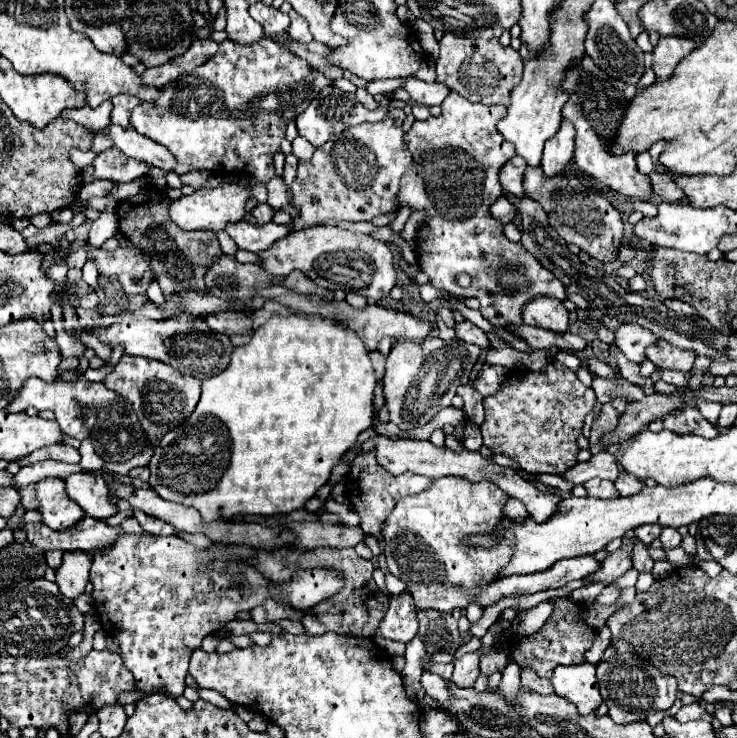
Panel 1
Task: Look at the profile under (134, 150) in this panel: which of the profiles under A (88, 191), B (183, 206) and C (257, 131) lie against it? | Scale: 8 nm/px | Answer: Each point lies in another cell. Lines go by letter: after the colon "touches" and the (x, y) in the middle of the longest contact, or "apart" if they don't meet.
A: apart
B: apart
C: touches (157, 143)

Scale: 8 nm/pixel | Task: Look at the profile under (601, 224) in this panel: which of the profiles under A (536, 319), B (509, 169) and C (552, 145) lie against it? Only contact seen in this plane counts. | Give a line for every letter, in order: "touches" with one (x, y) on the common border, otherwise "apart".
A: apart
B: touches (522, 180)
C: touches (548, 175)

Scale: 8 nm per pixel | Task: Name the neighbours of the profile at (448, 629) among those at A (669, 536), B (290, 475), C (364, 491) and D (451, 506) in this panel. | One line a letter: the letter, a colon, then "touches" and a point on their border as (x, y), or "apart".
A: apart
B: apart
C: apart
D: touches (434, 609)

